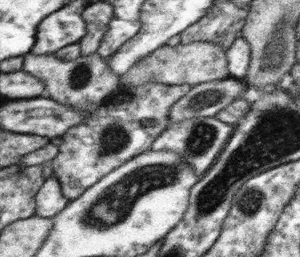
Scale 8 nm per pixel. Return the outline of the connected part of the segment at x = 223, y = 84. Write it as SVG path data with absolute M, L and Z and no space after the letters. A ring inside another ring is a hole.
M231 77L194 85L185 97L171 107L170 124L193 117L213 117L235 99L243 98L248 89L246 82Z

